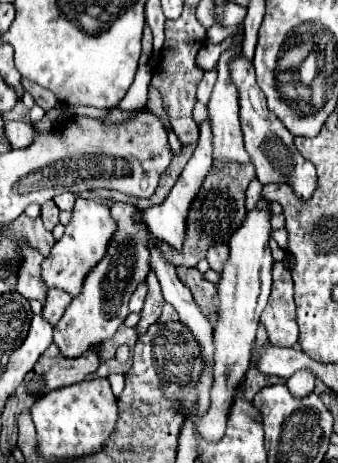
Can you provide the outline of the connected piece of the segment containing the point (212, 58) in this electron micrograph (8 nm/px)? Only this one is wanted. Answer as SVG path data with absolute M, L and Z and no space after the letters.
M231 36L226 38L219 44L213 44L207 42L198 52L196 63L202 70L211 70L215 68L221 53L234 44L234 40Z

